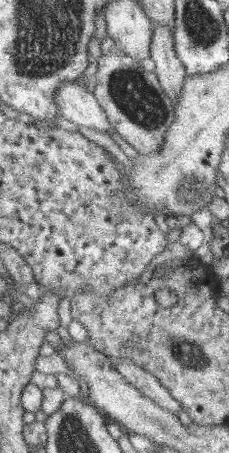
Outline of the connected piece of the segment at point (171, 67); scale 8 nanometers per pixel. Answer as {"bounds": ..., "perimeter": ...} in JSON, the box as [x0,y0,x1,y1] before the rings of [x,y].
{"bounds":[151,24,187,106],"perimeter":[[[156,24],[153,34],[151,58],[156,64],[155,73],[176,106],[184,89],[187,68],[176,52],[172,29],[168,25]]]}

